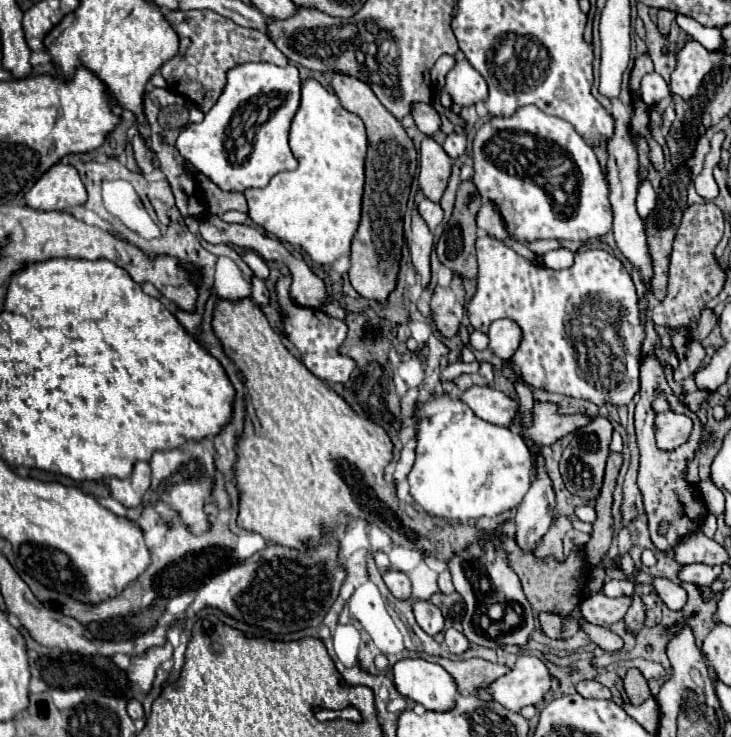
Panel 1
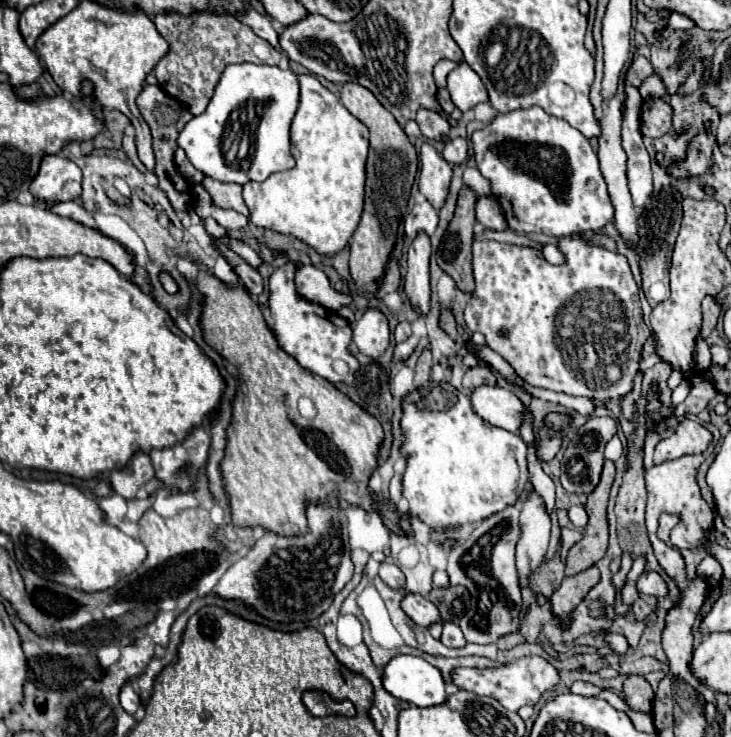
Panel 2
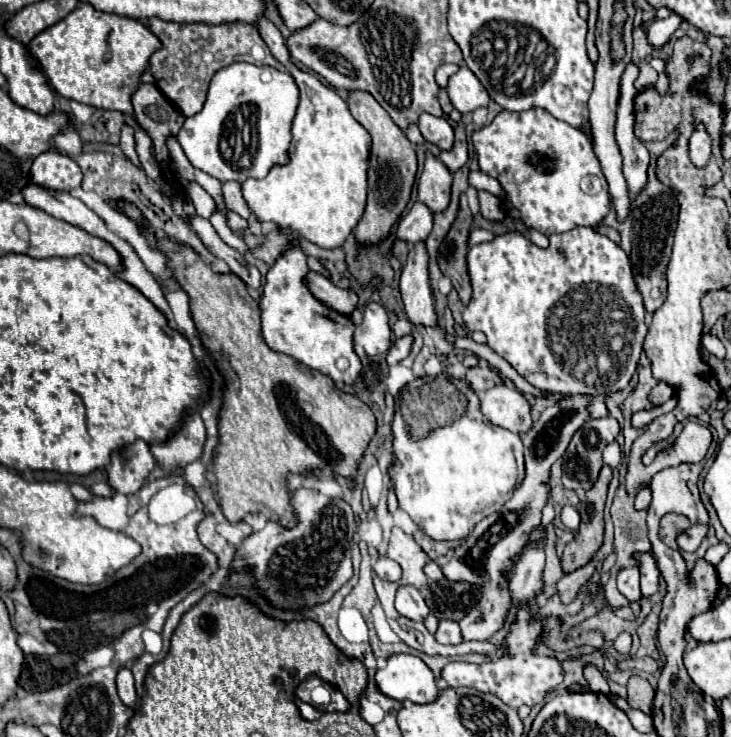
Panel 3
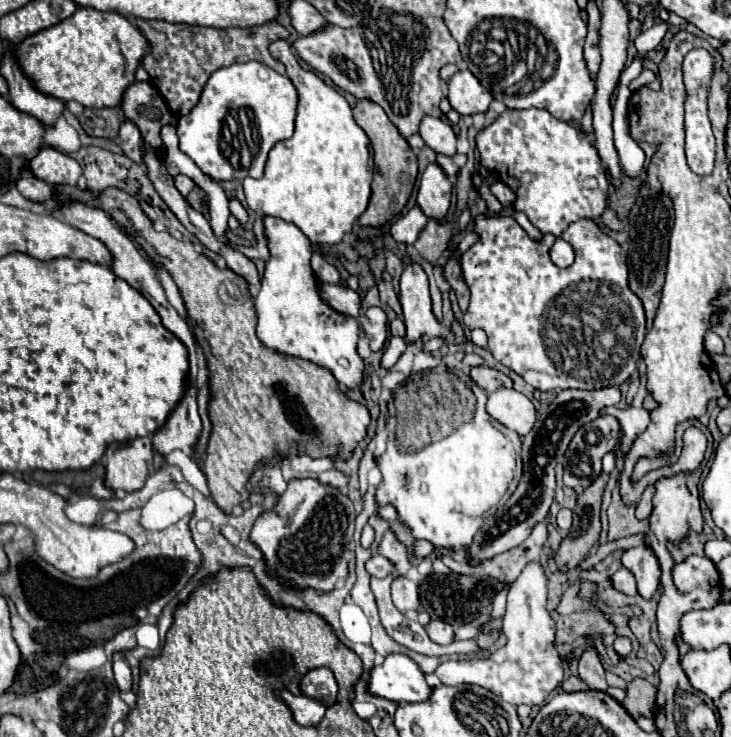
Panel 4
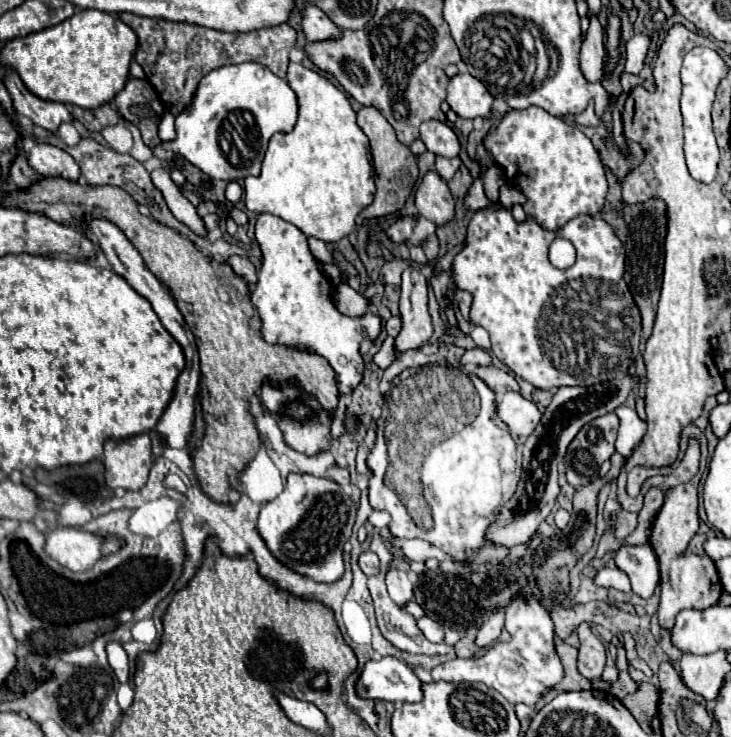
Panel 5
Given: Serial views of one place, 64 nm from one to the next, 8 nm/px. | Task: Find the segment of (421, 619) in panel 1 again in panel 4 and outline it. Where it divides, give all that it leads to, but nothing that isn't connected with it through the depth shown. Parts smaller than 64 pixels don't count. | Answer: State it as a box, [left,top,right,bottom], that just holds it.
[392,578,420,612]

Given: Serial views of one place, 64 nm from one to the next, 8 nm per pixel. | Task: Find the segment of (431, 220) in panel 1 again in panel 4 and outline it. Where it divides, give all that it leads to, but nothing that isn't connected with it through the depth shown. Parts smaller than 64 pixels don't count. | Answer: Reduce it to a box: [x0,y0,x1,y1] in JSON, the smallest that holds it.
[392,206,428,246]

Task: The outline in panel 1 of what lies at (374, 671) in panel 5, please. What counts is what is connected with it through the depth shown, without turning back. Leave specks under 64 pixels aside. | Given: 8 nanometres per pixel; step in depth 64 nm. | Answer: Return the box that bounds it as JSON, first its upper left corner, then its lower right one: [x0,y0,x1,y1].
[394,658,460,712]

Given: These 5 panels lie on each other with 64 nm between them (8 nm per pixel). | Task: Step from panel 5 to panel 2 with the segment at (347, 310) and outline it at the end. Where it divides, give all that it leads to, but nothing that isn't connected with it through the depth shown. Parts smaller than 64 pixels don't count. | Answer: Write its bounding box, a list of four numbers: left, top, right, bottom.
[290,258,352,310]

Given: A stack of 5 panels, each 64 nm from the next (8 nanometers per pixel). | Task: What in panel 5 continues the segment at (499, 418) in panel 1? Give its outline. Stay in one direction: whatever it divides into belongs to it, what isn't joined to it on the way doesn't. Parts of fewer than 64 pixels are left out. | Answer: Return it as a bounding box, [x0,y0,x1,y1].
[496,392,540,438]

